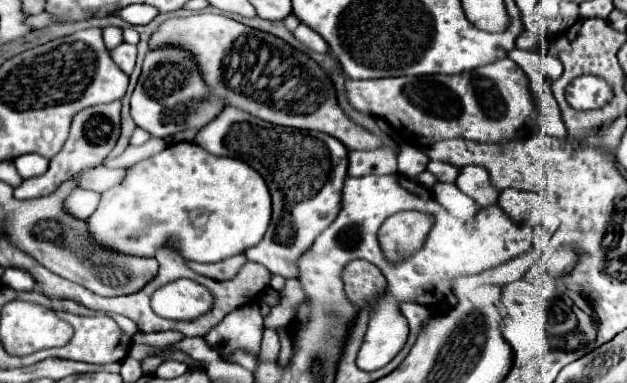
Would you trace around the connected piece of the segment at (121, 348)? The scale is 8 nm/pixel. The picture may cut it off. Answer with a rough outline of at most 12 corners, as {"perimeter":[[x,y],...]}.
{"perimeter":[[58,311],[74,327],[58,359],[112,363],[128,355],[130,337],[108,315]]}

